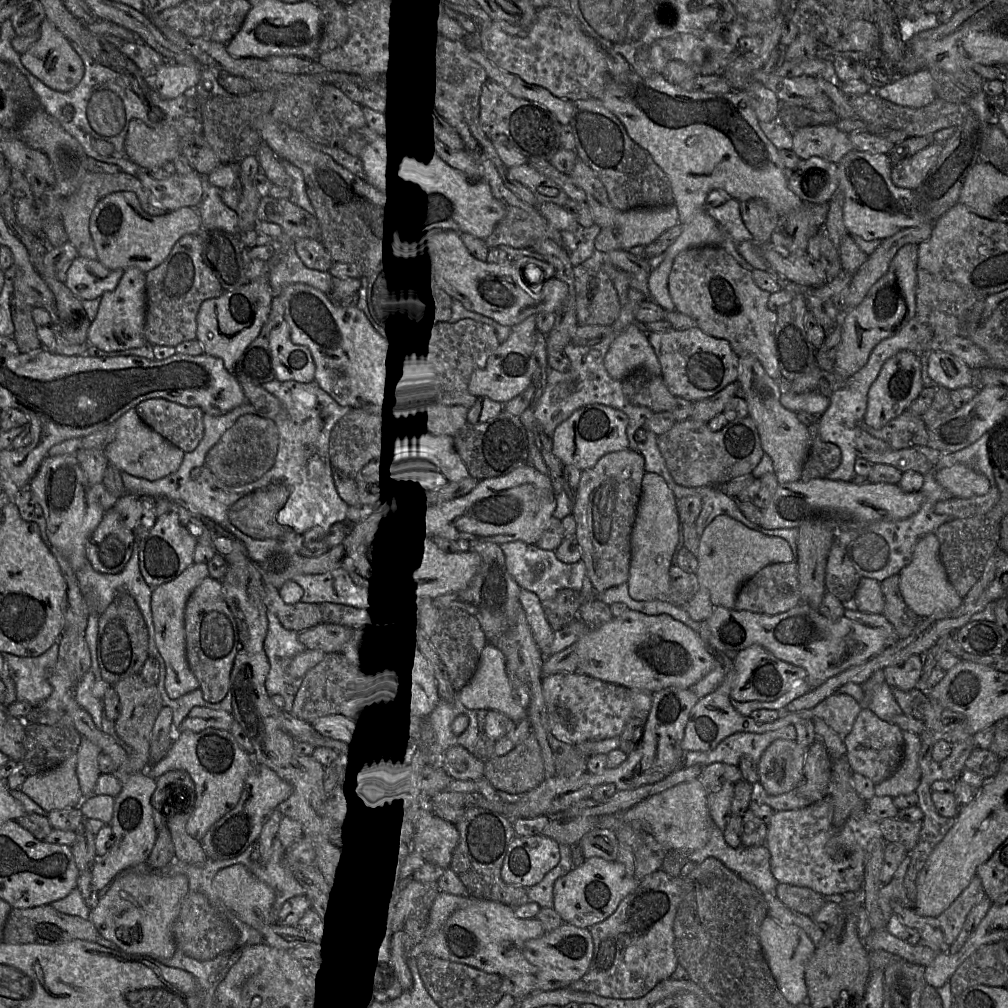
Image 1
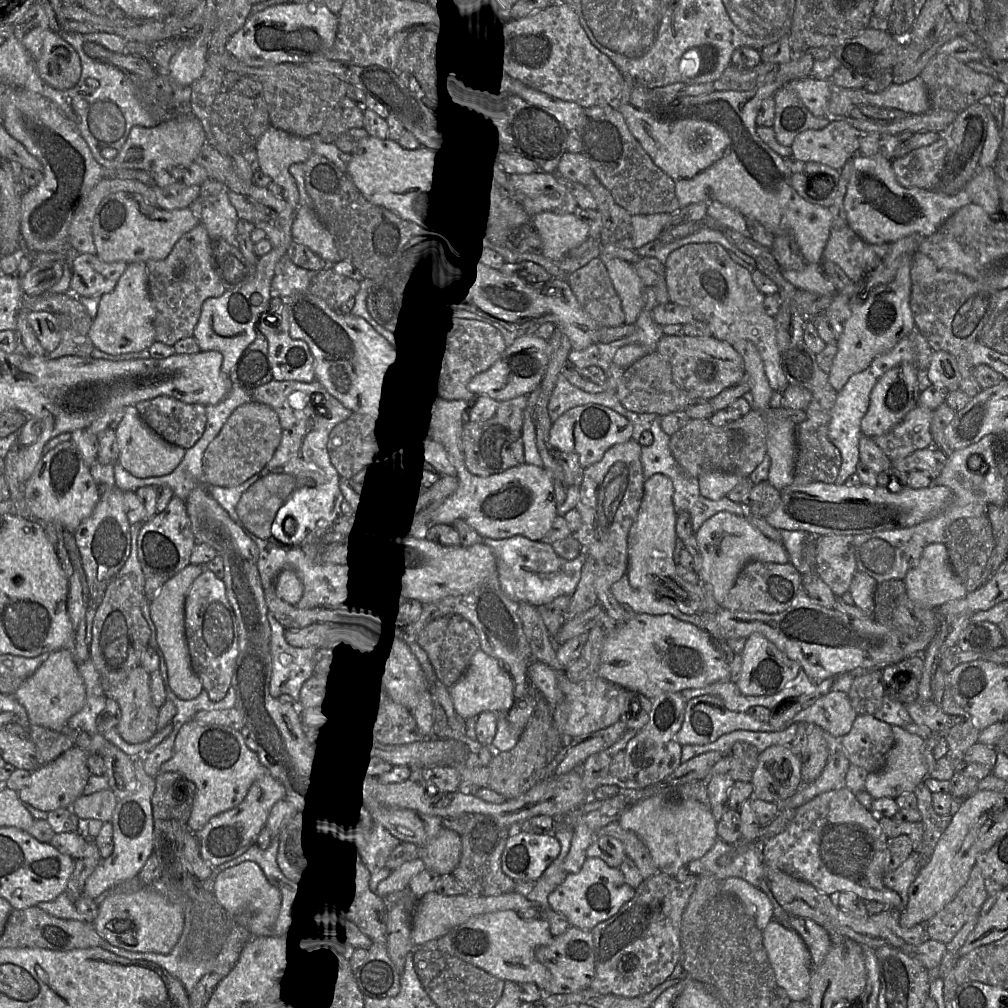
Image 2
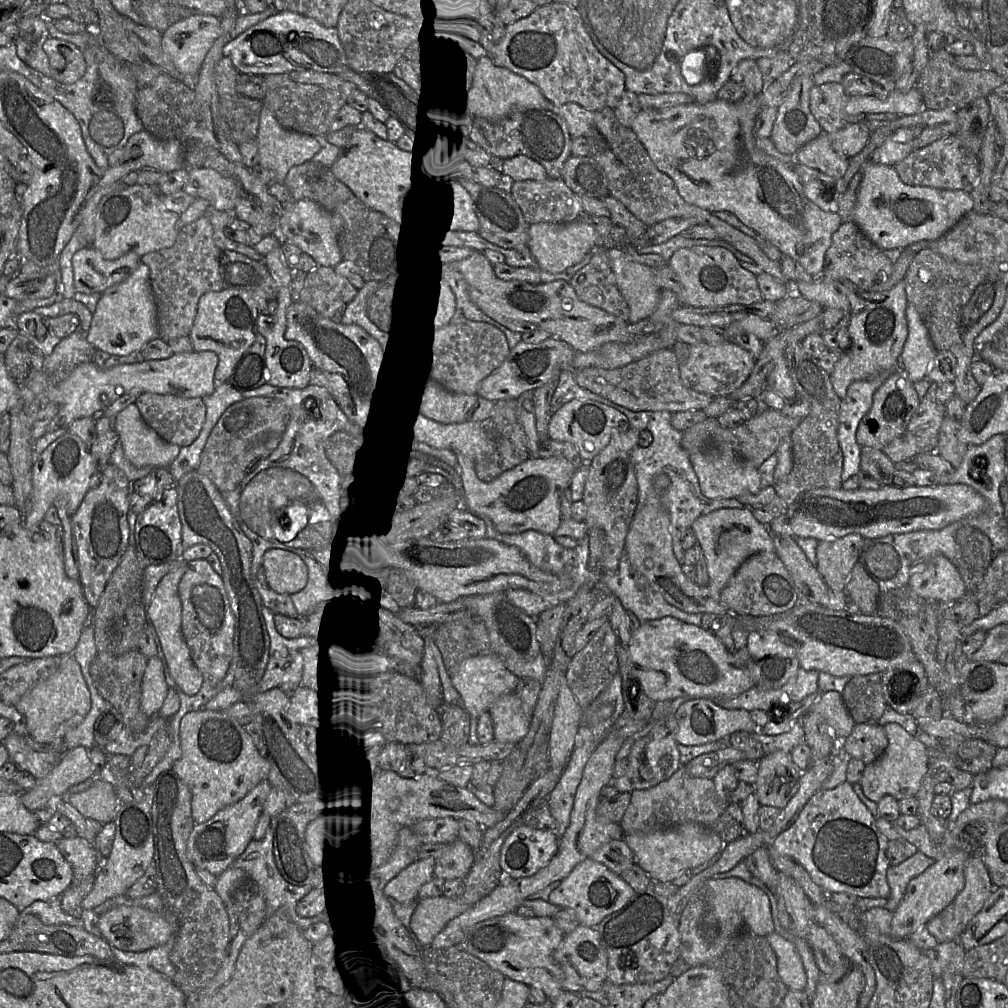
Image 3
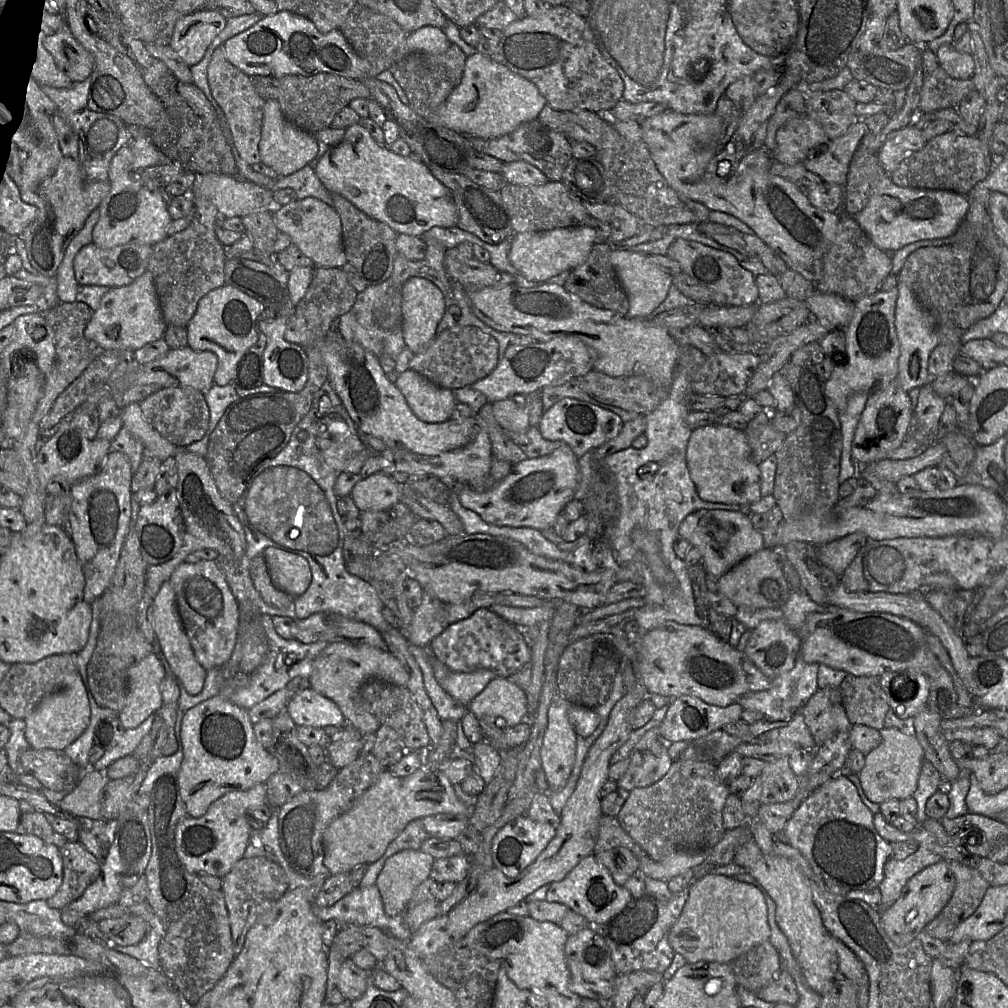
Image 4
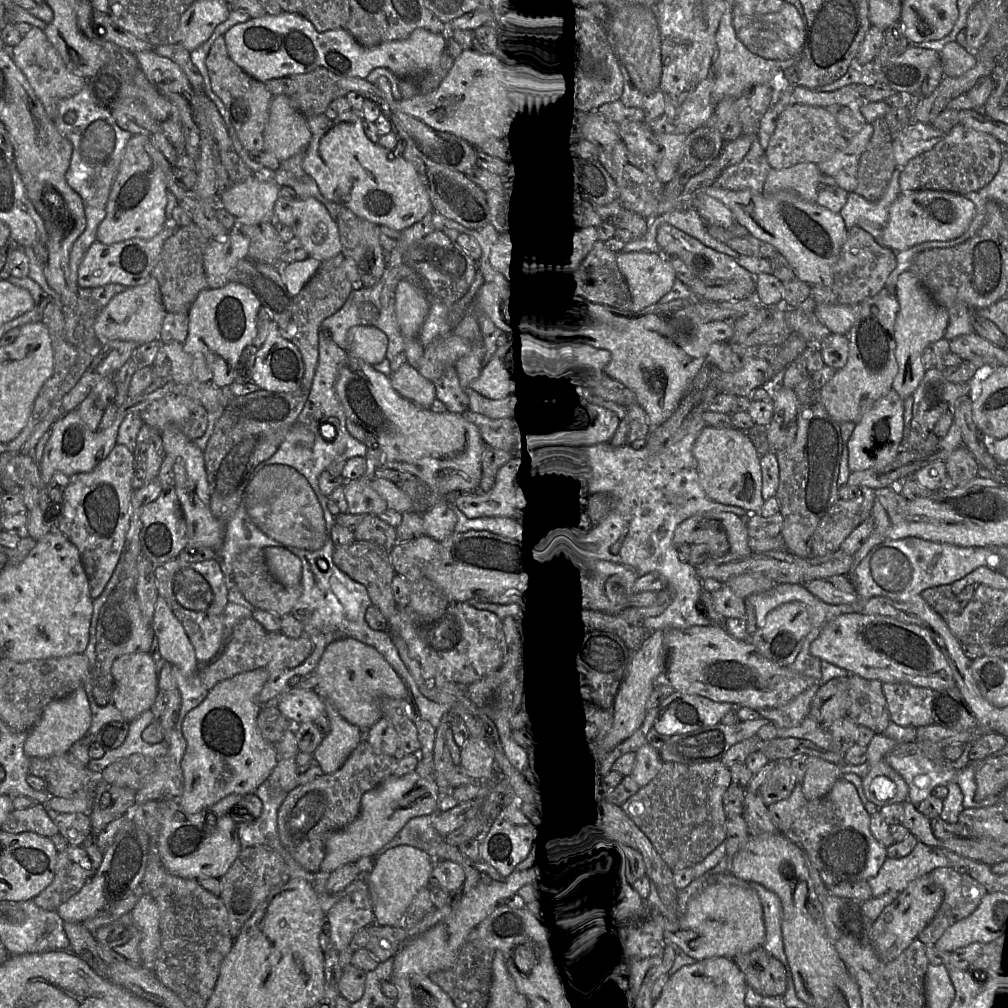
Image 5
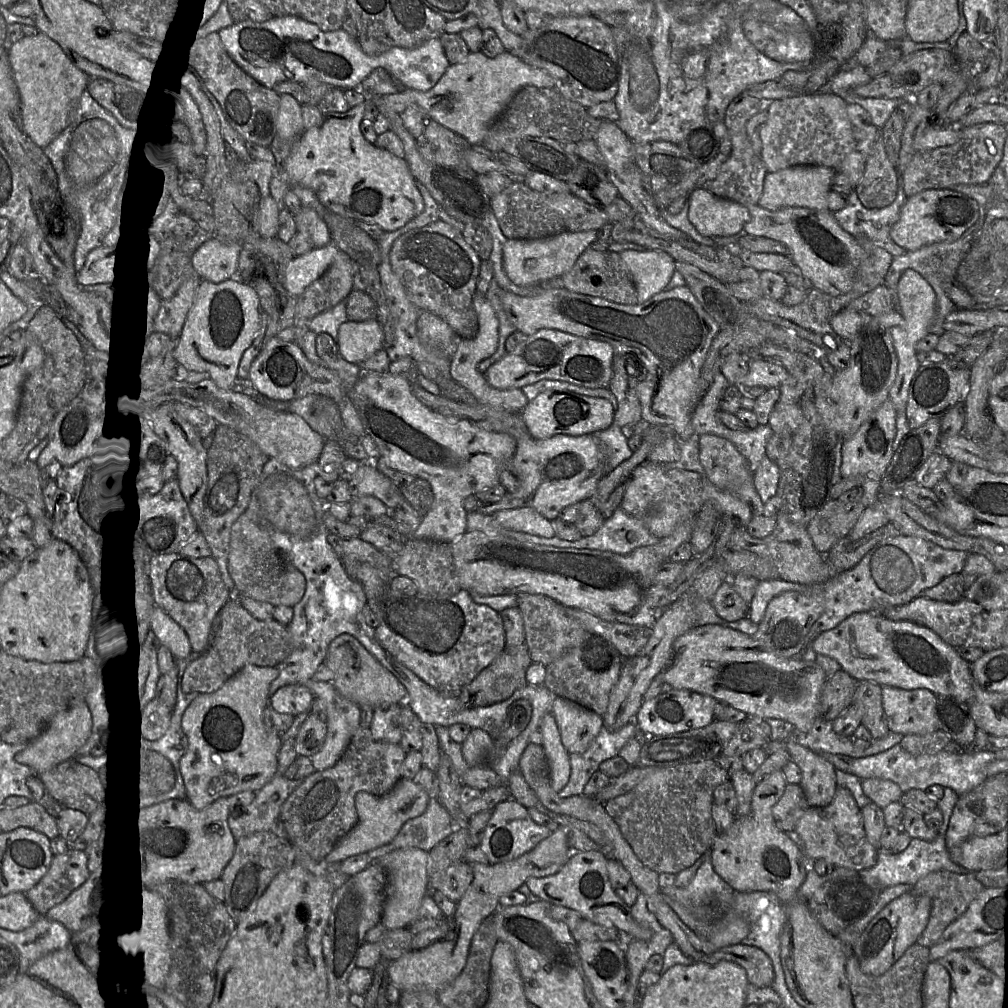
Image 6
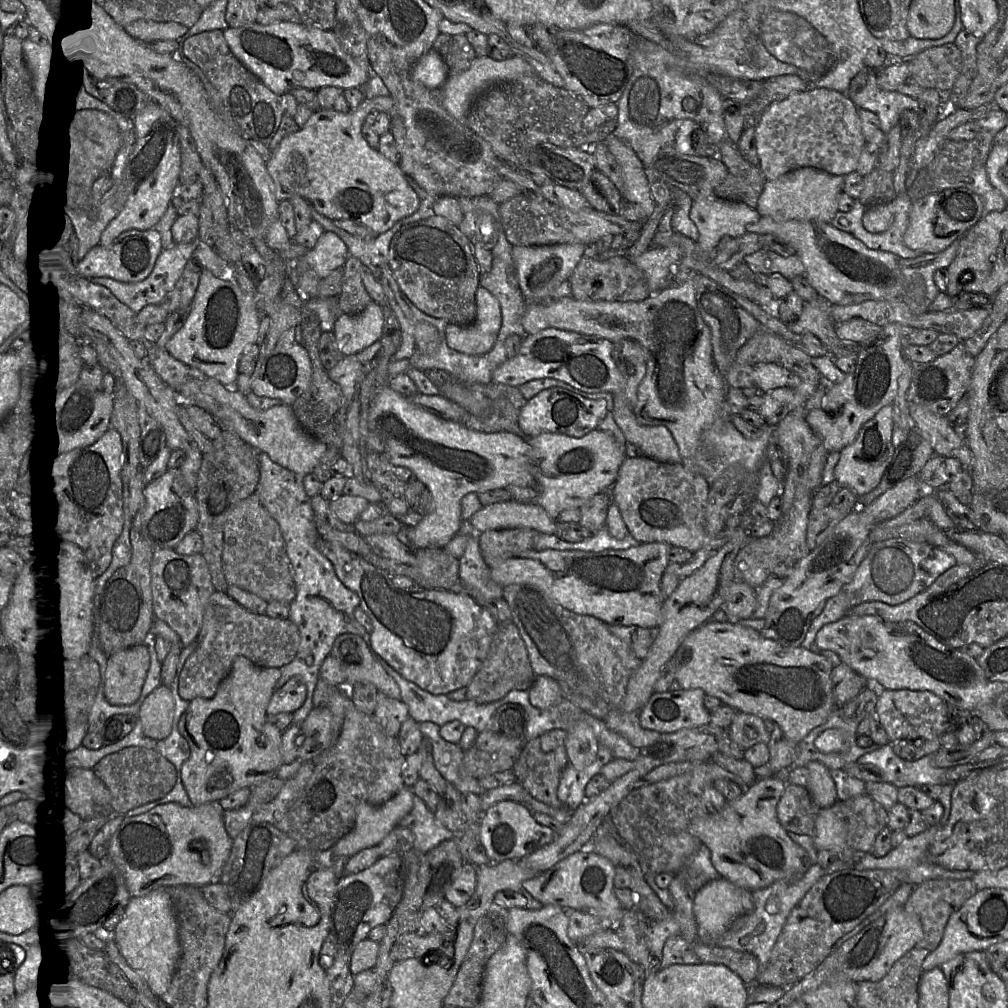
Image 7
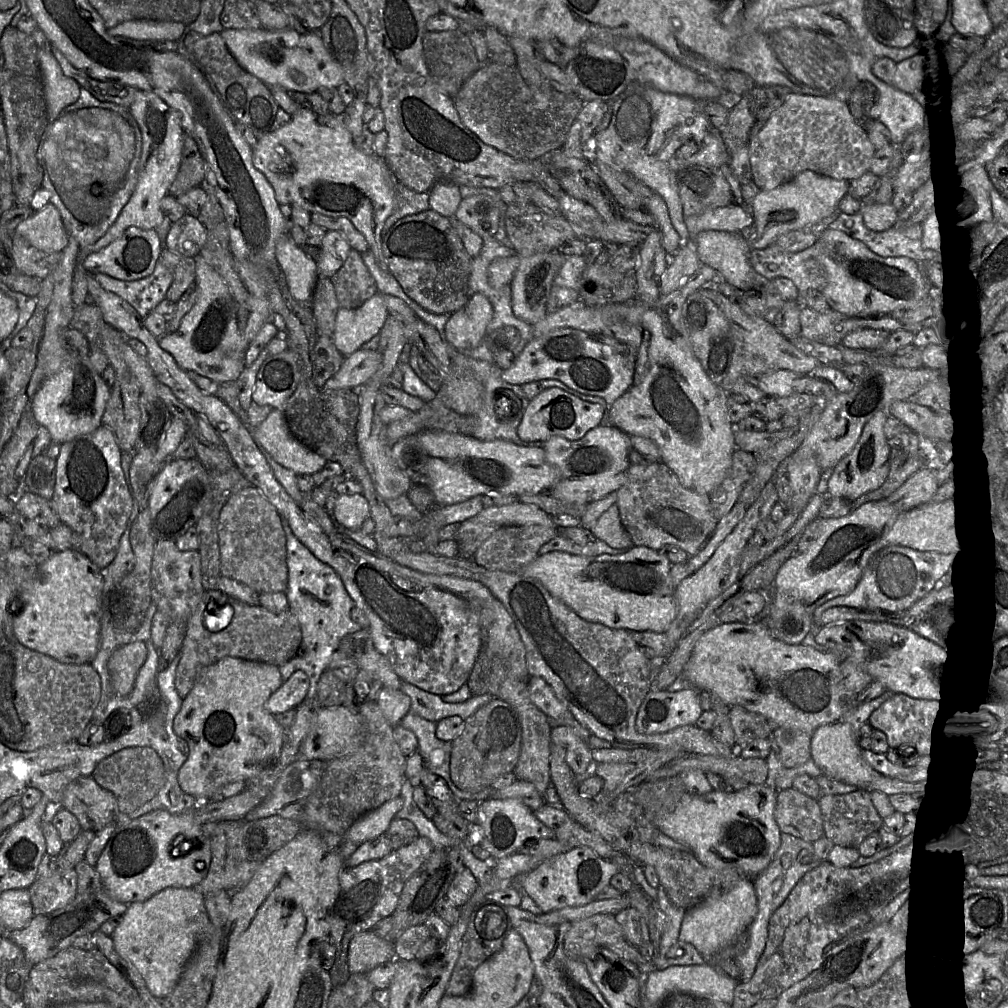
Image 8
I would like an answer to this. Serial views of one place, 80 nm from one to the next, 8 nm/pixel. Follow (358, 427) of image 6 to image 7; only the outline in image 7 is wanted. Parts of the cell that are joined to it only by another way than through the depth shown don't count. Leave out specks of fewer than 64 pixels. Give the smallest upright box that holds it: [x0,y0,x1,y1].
[367,385,536,549]

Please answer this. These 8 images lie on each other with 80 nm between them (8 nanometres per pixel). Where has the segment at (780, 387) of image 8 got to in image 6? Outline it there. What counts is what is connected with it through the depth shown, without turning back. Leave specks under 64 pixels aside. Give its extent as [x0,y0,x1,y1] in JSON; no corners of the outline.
[736,359,789,389]

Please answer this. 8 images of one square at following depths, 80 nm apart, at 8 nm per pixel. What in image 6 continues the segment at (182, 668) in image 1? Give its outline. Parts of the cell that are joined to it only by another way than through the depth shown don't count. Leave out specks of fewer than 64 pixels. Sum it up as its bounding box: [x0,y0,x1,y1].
[152,608,193,660]

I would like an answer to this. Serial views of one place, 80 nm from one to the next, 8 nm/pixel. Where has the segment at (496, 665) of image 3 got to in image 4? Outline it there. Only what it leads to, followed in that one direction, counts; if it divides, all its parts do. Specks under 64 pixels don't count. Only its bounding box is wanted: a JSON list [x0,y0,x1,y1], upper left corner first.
[432,657,497,706]

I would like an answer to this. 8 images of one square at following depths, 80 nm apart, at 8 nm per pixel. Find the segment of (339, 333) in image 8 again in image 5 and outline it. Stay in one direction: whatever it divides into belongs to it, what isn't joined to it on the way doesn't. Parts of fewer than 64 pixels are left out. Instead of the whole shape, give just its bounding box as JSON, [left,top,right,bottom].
[348,325,388,365]

